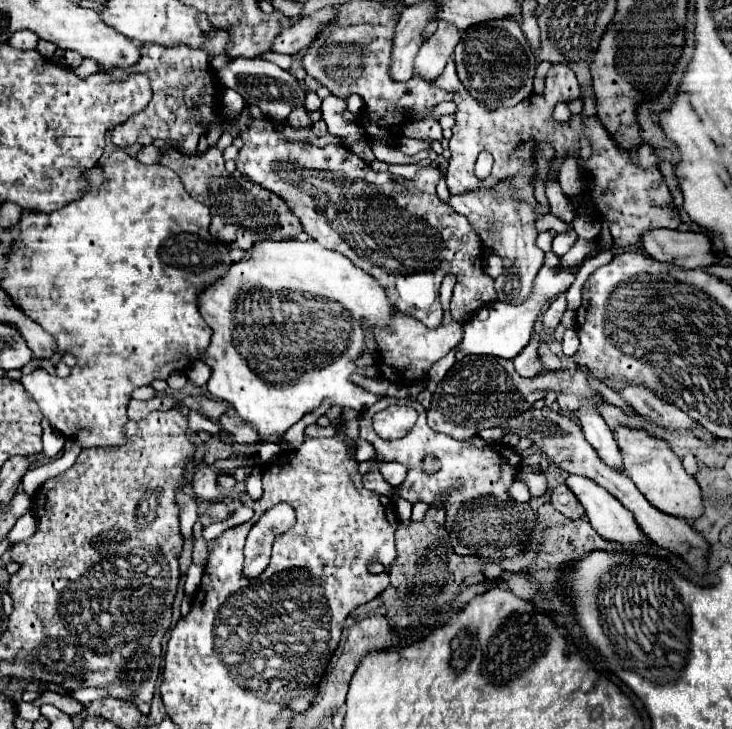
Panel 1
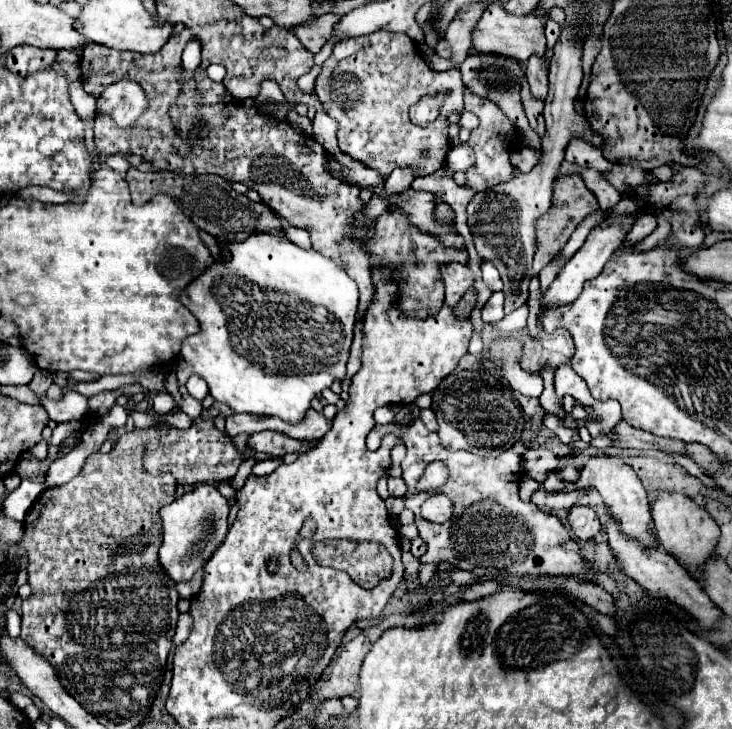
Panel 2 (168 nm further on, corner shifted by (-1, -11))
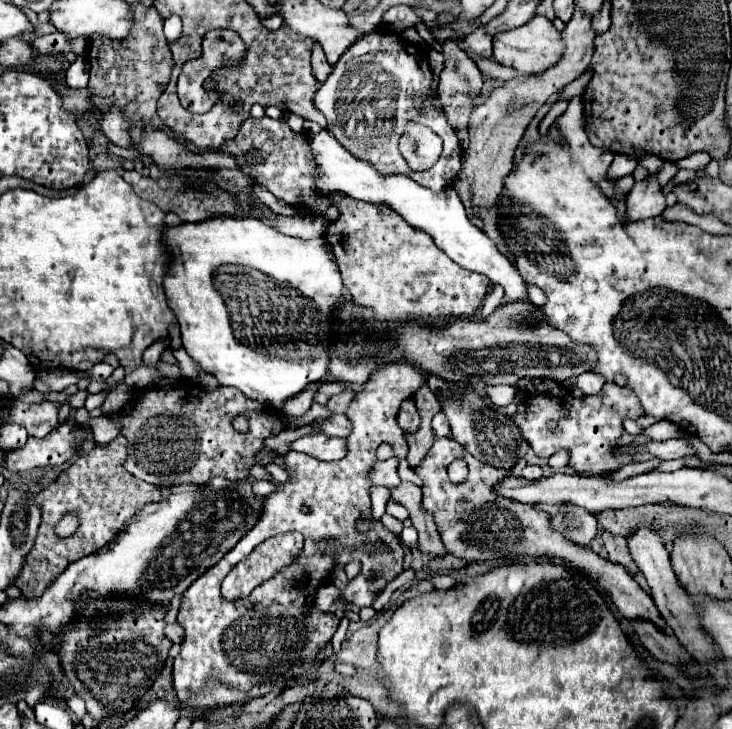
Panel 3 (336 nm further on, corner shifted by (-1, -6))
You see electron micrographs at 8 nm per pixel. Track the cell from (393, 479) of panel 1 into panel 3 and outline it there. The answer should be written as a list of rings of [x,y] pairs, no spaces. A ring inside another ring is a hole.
[[[387,459],[387,461],[377,461],[371,475],[373,475],[373,483],[375,485],[383,485],[383,487],[397,487],[401,483],[399,475],[397,475],[397,459]]]

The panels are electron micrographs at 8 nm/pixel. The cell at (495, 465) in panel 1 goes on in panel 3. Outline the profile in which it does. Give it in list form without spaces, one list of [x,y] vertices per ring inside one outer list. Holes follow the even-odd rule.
[[[435,435],[427,457],[413,469],[415,475],[423,481],[423,501],[421,507],[433,513],[435,525],[439,529],[441,541],[447,553],[465,559],[465,561],[497,561],[497,559],[523,559],[523,557],[549,557],[549,559],[563,559],[569,563],[571,569],[589,577],[599,591],[609,595],[613,605],[619,613],[627,619],[647,619],[653,621],[659,629],[665,629],[665,621],[661,619],[651,595],[647,595],[633,577],[625,571],[625,567],[615,565],[597,553],[565,539],[551,523],[549,513],[541,511],[535,505],[519,503],[513,499],[499,497],[495,493],[495,485],[509,473],[507,469],[497,469],[493,465],[481,463],[473,459],[457,441],[449,437]],[[455,457],[463,457],[469,465],[469,477],[453,485],[447,477],[447,467]]]

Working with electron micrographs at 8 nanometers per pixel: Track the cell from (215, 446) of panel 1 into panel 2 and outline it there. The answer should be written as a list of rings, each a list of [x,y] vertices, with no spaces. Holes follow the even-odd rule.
[[[215,402],[209,410],[203,410],[199,418],[193,420],[191,428],[187,432],[177,430],[171,426],[171,430],[167,434],[163,434],[161,438],[155,438],[151,442],[145,444],[145,472],[149,474],[173,474],[177,484],[185,486],[185,484],[203,484],[203,482],[223,482],[223,480],[231,480],[237,474],[239,464],[253,456],[253,450],[247,448],[245,454],[241,454],[235,444],[233,438],[227,436],[225,432],[219,432],[213,424],[213,420],[217,416],[231,416],[235,414],[227,404]]]

